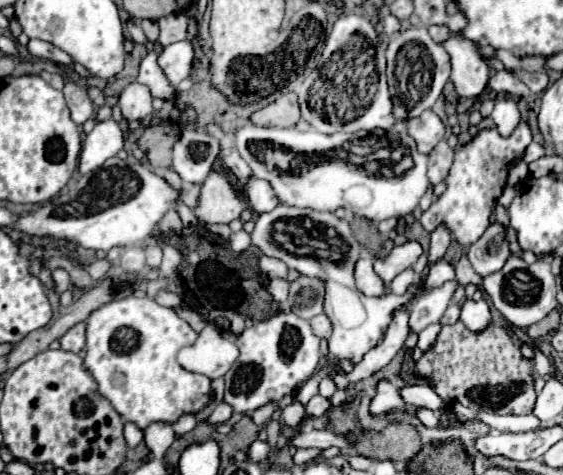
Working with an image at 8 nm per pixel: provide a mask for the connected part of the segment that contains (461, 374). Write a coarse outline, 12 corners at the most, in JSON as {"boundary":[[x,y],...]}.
{"boundary":[[445,325],[415,363],[445,401],[527,415],[535,361],[505,327]]}

